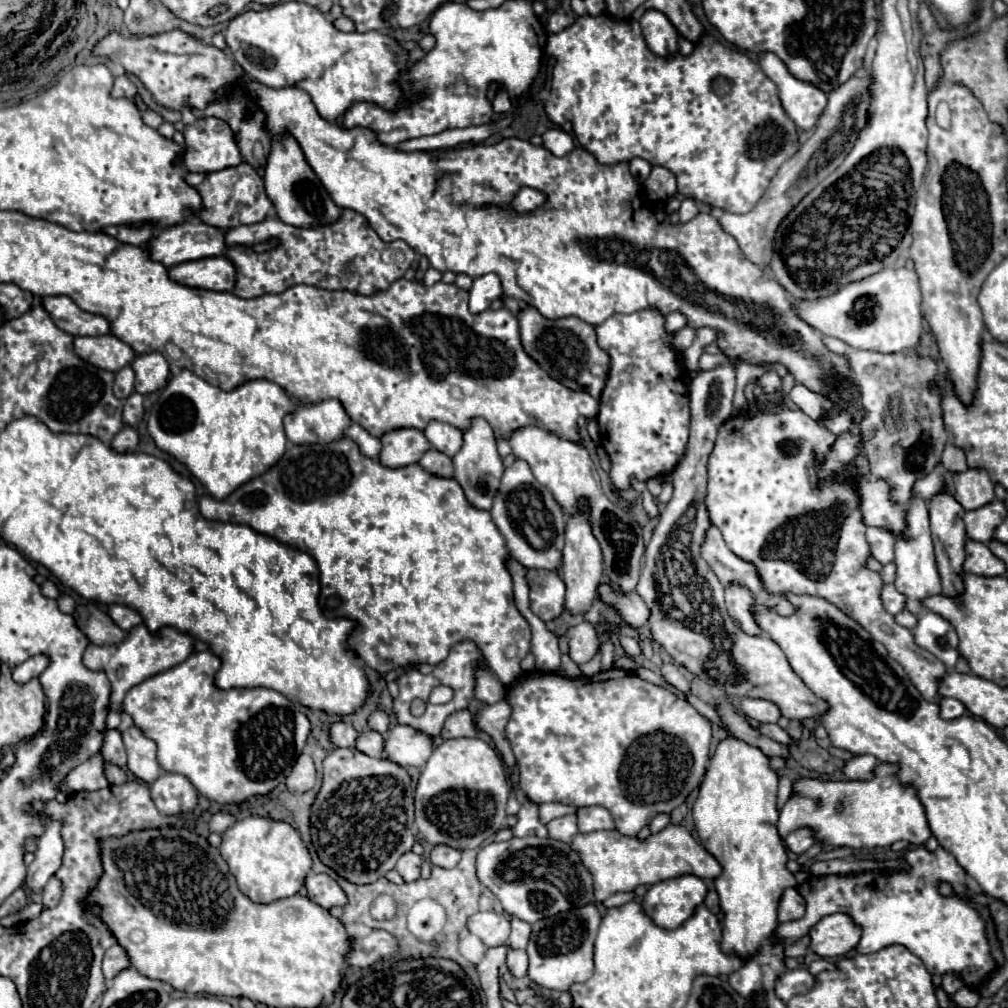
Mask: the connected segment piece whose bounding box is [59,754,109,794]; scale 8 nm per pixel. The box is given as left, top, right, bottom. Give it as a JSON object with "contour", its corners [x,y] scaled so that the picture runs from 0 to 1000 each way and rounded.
{"contour":[[[94,748],[86,756],[78,758],[63,776],[59,776],[59,784],[64,788],[80,786],[80,784],[98,784],[108,780],[106,772],[102,770],[102,750]]]}

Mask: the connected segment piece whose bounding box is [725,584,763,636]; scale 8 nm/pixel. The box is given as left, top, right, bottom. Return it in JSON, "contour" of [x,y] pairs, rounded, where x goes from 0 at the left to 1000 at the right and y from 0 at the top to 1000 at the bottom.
{"contour":[[[725,579],[719,583],[719,601],[721,607],[725,609],[725,615],[729,617],[729,621],[733,621],[739,629],[745,631],[753,631],[757,625],[753,625],[753,619],[749,617],[749,609],[745,605],[747,595],[745,595],[745,587],[737,581]]]}

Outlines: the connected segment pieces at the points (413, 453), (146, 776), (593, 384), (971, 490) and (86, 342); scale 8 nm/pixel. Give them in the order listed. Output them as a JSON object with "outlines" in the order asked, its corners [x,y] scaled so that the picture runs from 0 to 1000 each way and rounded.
{"outlines":[[[[410,425],[388,427],[378,435],[378,440],[380,446],[376,458],[384,464],[400,464],[412,460],[424,446],[428,446],[428,440],[424,438],[422,431]]],[[[134,720],[122,726],[122,736],[126,742],[126,762],[142,776],[150,778],[160,768],[160,760],[156,758],[154,746],[156,740],[152,734],[144,732],[142,726]]],[[[527,304],[517,306],[513,315],[517,325],[519,345],[531,359],[535,359],[557,381],[568,387],[580,385],[590,395],[596,393],[606,361],[604,361],[604,351],[592,343],[590,325],[586,321],[568,313],[557,317],[543,317]]],[[[961,464],[947,470],[947,494],[957,506],[969,506],[987,496],[985,478],[979,466]]],[[[112,331],[76,333],[74,351],[78,355],[82,355],[84,359],[88,359],[100,367],[108,367],[108,369],[120,367],[122,363],[130,361],[130,357],[134,355],[134,349],[130,347],[130,343],[124,341],[122,337],[114,335]]]]}

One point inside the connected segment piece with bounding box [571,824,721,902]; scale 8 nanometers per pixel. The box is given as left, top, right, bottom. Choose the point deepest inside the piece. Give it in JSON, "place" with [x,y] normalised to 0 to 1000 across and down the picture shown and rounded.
{"place":[613,856]}

